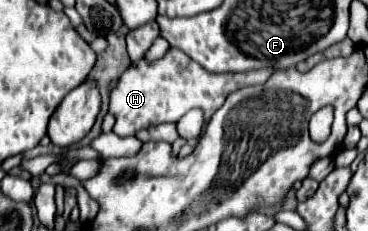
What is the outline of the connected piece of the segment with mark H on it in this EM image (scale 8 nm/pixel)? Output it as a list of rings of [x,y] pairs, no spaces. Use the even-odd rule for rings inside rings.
[[[168,49],[168,53],[158,61],[140,59],[136,63],[130,63],[130,67],[120,77],[118,87],[110,95],[108,113],[116,117],[114,133],[120,137],[128,137],[152,125],[176,123],[190,109],[204,111],[204,117],[208,121],[208,117],[222,105],[222,97],[226,97],[230,91],[246,87],[246,83],[264,83],[272,73],[274,69],[258,69],[236,75],[212,75],[200,69],[200,65],[196,65],[190,57],[180,53],[180,49]]]

